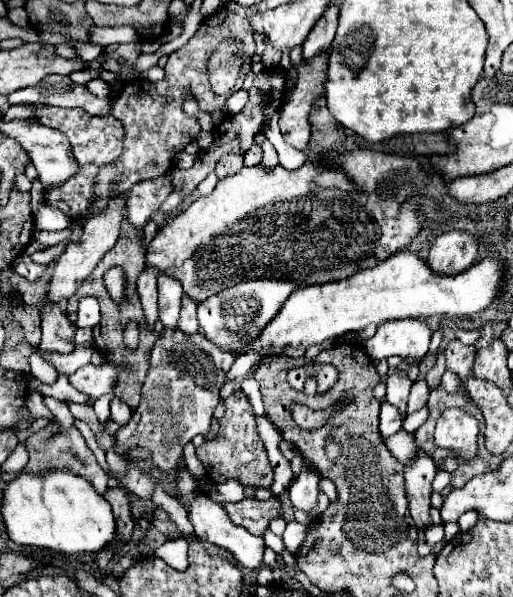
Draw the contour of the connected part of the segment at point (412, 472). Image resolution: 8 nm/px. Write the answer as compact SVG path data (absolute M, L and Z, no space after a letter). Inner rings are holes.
M418 450L416 460L404 468L406 478L406 494L408 494L408 506L410 516L418 530L426 530L432 526L430 520L430 494L432 494L432 480L436 476L438 468L434 460Z

